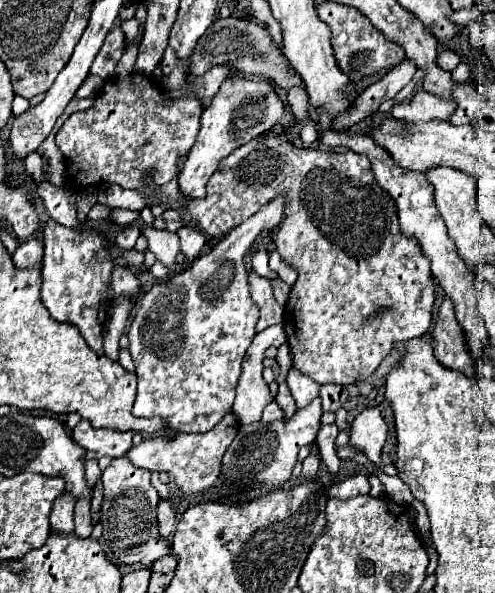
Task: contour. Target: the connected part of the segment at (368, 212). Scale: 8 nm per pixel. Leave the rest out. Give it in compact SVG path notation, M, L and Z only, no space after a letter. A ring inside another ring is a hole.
M272 133L272 137L256 137L232 151L226 161L222 161L220 169L210 177L204 199L184 197L184 193L178 191L178 175L162 187L152 185L150 179L152 173L146 173L144 185L154 187L154 195L158 197L160 205L178 211L186 209L192 215L192 223L210 237L224 237L232 227L240 225L266 201L280 193L288 193L292 189L294 193L304 193L306 225L294 225L294 251L280 253L280 257L288 267L298 271L298 279L292 285L288 303L284 307L284 329L292 353L292 367L312 381L320 385L350 385L356 381L366 381L392 351L394 343L418 337L428 331L434 305L430 261L422 255L416 239L412 241L400 231L394 201L376 185L370 161L364 155L354 151L334 153L304 149L296 147L286 137L280 137L280 133ZM378 307L388 307L390 311L366 323L366 317Z

